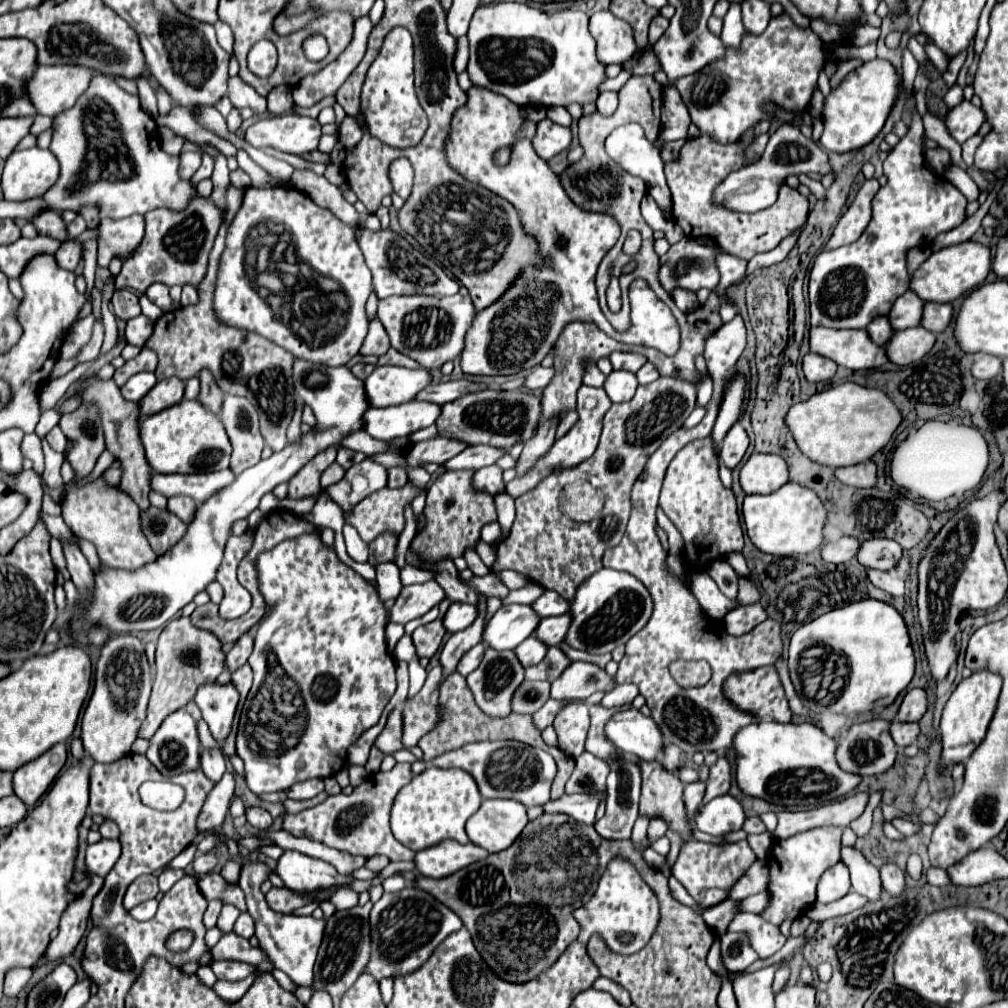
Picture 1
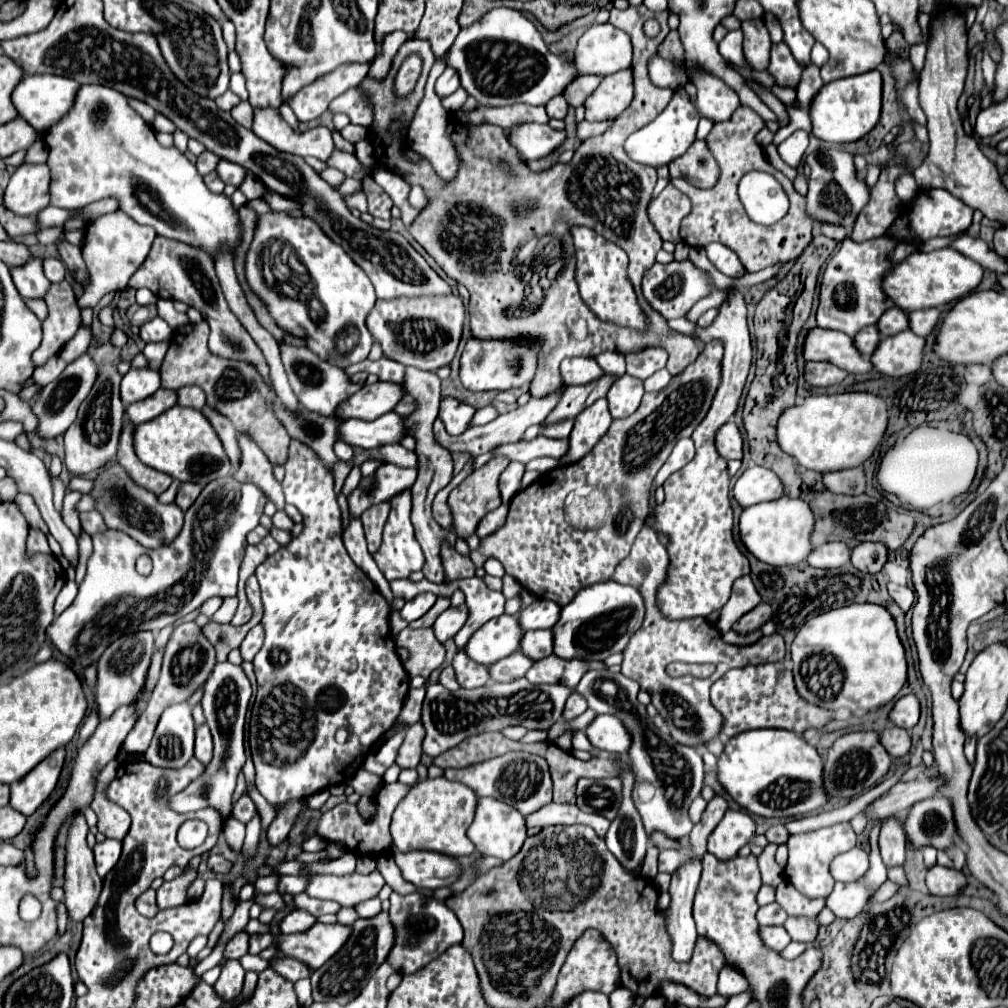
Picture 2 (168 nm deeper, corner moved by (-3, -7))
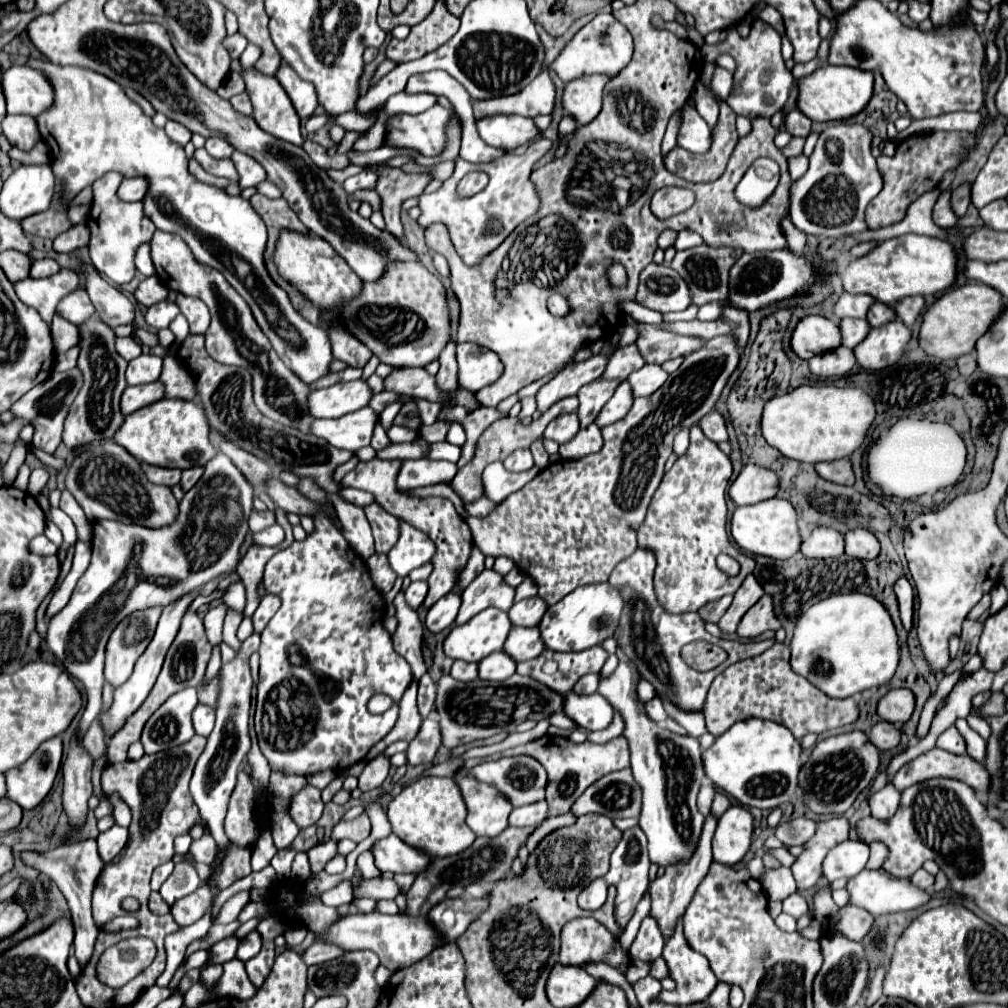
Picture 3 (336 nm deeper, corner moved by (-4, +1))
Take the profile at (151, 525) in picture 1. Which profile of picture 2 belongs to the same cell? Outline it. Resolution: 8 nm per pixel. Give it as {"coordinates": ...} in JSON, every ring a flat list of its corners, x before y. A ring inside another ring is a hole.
{"coordinates":[[120,465,102,469,100,475,96,477,96,485,90,495,96,499,96,511,102,513,102,517,110,529,130,535,146,549,166,547,182,531,182,525,184,525,182,509,174,503,170,503,170,505,158,503,154,493,148,493,146,489,140,489,138,485,134,485,132,479,128,475,124,475]]}

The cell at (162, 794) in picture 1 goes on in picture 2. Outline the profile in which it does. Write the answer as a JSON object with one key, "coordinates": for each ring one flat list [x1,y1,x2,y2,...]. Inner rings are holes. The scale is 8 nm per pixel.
{"coordinates":[[228,661,216,663,210,679,204,685,204,695,202,695,202,709,206,717,206,725,212,731,214,737,214,757,212,765,206,767,204,777,198,777,188,785,184,791,168,799,168,807,176,813,186,813,186,811,198,811,208,805,216,805,224,817,230,813,230,797,236,787,236,775,242,769,246,761,244,753,244,723,246,723,246,711,248,711,248,701,250,701,252,689,250,681,244,675,240,665,232,665]]}

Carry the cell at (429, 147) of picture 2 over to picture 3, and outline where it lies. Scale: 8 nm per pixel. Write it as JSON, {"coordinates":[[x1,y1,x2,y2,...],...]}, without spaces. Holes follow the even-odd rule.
{"coordinates":[[537,139,529,145,529,149,523,155,505,153,497,161,479,163,479,165,467,163,461,157,457,157,455,173,451,175,451,179,447,179,437,193,419,197,421,199,419,207,423,211,423,215,419,217,419,223,423,227,429,227,433,223,443,223,449,229,453,247,459,253,459,257,463,259,463,263,469,267,479,265,489,253,493,253,507,239,507,235,519,223,523,223,529,215,533,215,537,211,537,193,535,193,535,187,533,187,529,175,533,171,533,163,539,161,551,147,553,147,553,143,549,139],[471,171,487,173,489,185,477,195,461,197,457,193,457,185,459,185,461,177,465,177]]}

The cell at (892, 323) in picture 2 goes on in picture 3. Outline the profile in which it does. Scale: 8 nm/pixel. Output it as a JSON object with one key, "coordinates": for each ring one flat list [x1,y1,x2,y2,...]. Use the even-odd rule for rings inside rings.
{"coordinates":[[875,301,875,303,869,307,869,311,867,311,867,321,869,321,871,327,881,327,881,325,893,321,893,319,895,319,893,309,891,309,889,305,881,305,879,301]]}

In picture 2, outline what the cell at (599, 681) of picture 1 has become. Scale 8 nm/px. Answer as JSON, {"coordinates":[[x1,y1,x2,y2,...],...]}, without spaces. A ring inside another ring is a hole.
{"coordinates":[[608,669,588,671,574,689,574,693,582,695,588,701,588,707,596,713,618,715,624,723,628,723,632,733,632,749,628,755,632,769,636,769,636,789,632,791,632,799,640,809,646,833,660,829,672,839,682,839,688,837,692,829,692,821,688,819,688,805,694,797,700,795,704,783,704,763,696,749,676,745,670,735,662,733,652,723,652,719,646,715,646,707,636,701,638,691,640,687,636,681,626,679,622,673,614,675]]}

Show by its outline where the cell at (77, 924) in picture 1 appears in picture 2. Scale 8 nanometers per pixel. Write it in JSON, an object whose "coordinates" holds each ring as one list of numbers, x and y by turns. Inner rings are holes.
{"coordinates":[[78,813,74,819,72,819,72,827,70,827,70,833,68,833,68,845,66,845,66,883,64,883,64,891,66,891,66,897,64,897,64,905,66,905,66,911,68,911,68,919,70,921,84,921,96,901,98,901,98,895,102,891,102,879,98,877,96,869,94,869,94,853,92,849,86,845,86,835,88,835,88,825,86,825,86,819,82,813]]}

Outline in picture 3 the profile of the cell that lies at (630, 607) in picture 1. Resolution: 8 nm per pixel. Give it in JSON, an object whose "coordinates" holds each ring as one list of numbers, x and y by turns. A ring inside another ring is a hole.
{"coordinates":[[609,583,575,589,573,593,563,597,557,605,551,605,545,611,543,619,539,621,541,641,545,649,551,651,583,651,593,645,601,645,601,641,605,641,615,633,621,609,623,609,621,595,613,587,609,587]]}

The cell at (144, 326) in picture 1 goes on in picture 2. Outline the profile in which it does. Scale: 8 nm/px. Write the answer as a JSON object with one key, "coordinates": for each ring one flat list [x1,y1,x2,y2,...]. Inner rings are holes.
{"coordinates":[[154,317,152,321,148,321,140,327,140,337,144,343,160,343,160,341,168,341,172,337,172,329,164,319]]}

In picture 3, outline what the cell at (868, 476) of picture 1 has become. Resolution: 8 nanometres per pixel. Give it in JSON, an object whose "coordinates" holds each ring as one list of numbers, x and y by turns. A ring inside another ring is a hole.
{"coordinates":[[837,459,837,461,829,461,829,463,817,463,815,471,819,473,819,477,825,477,827,481,833,481,837,485,853,485,855,483,849,459]]}

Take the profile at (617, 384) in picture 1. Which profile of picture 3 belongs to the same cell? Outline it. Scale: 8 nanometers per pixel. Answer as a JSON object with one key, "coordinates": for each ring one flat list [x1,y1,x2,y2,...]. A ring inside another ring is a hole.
{"coordinates":[[623,381,623,383,617,387,615,395,609,399,609,403,599,411,599,415,597,415,597,419,595,419,595,425,597,425,599,429,603,429,603,427,619,421,621,417,627,415,627,411,631,409,631,405,633,405,631,385,629,385,627,381]]}

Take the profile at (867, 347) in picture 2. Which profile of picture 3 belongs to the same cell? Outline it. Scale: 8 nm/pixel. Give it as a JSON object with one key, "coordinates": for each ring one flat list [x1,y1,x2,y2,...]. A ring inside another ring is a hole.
{"coordinates":[[845,317,843,321,839,321,839,329,841,329,841,345,855,349,869,333,869,323,865,319,849,319]]}

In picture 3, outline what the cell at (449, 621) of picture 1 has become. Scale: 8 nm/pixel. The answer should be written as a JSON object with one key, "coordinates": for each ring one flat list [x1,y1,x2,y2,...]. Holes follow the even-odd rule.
{"coordinates":[[449,593,449,597,441,597,441,601,437,601,429,609,429,613,425,617,425,627,431,633,441,633,455,621,459,605,461,605,461,597,457,593]]}

